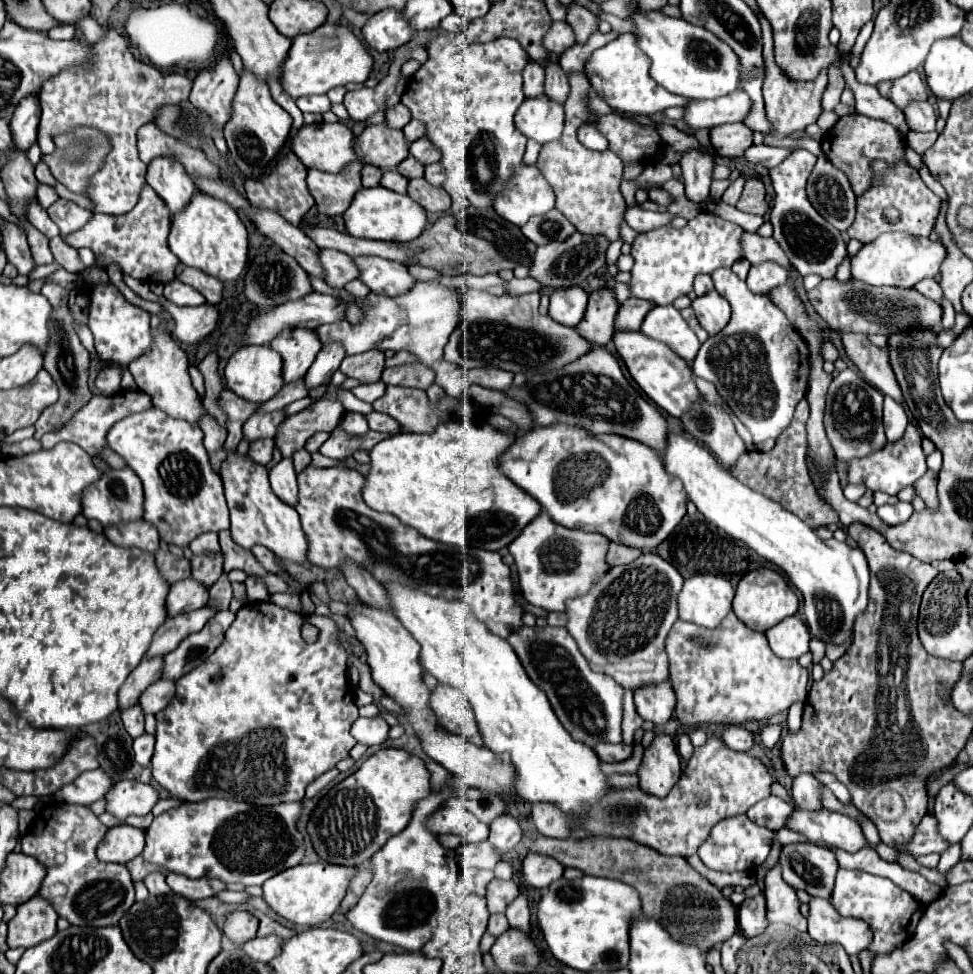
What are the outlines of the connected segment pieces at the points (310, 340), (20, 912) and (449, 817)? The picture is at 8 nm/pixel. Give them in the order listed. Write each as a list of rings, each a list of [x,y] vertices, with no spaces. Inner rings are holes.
[[[283,328],[269,346],[283,358],[283,378],[287,384],[305,376],[321,350],[319,336],[311,328]]]
[[[39,896],[17,906],[17,914],[9,920],[9,948],[31,948],[57,932],[57,914],[53,906]]]
[[[451,796],[445,806],[429,818],[427,826],[435,834],[459,834],[465,842],[483,842],[489,838],[489,826],[467,812],[459,796]]]

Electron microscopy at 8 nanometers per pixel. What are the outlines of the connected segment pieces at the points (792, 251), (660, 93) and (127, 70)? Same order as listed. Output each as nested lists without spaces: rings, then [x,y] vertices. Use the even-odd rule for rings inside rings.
[[[797,150],[779,166],[769,170],[775,188],[775,200],[773,200],[769,222],[773,224],[773,238],[783,248],[783,252],[787,254],[787,258],[791,260],[791,264],[801,276],[819,274],[823,278],[833,278],[837,266],[847,256],[847,246],[841,238],[841,232],[833,224],[829,224],[807,200],[805,182],[815,162],[817,158],[811,152]]]
[[[621,34],[619,38],[611,40],[603,48],[595,50],[589,60],[585,62],[585,76],[591,82],[591,88],[599,94],[599,98],[609,104],[611,108],[623,110],[623,112],[635,112],[635,114],[645,114],[651,116],[655,112],[663,112],[671,106],[687,106],[687,98],[675,96],[667,92],[663,86],[659,86],[651,76],[649,76],[649,66],[651,60],[635,46],[635,36],[633,34]]]
[[[105,28],[103,38],[97,40],[95,44],[91,44],[89,66],[65,68],[63,72],[59,72],[59,76],[51,76],[49,80],[43,82],[43,88],[41,88],[41,94],[39,94],[43,114],[41,114],[39,136],[37,136],[37,140],[41,144],[41,152],[43,155],[54,152],[55,144],[51,138],[55,134],[65,134],[65,132],[71,132],[71,130],[75,130],[79,126],[89,126],[89,128],[101,130],[107,136],[107,140],[111,144],[111,150],[105,156],[103,166],[91,176],[87,196],[93,202],[93,212],[103,212],[103,214],[113,214],[113,216],[125,214],[127,210],[131,210],[137,204],[139,190],[145,186],[147,164],[143,164],[139,160],[139,154],[137,154],[137,144],[135,144],[137,130],[143,124],[153,122],[153,114],[155,114],[155,110],[159,106],[163,106],[163,104],[179,104],[181,100],[189,98],[189,92],[191,92],[191,80],[187,76],[161,74],[155,66],[137,60],[129,50],[127,40],[115,28]]]

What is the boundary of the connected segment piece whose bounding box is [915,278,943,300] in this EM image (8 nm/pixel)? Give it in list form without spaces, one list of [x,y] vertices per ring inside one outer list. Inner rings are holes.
[[[923,280],[923,282],[919,282],[917,286],[915,286],[919,292],[923,292],[923,294],[927,294],[929,298],[937,298],[937,300],[941,300],[943,298],[943,292],[941,292],[941,288],[937,286],[937,282],[935,280]]]

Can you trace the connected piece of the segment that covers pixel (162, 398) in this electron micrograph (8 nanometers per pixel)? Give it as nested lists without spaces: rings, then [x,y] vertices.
[[[163,326],[151,328],[151,348],[147,350],[147,354],[143,354],[141,358],[135,358],[135,362],[131,362],[127,368],[133,374],[139,390],[147,392],[153,400],[153,406],[161,408],[163,412],[167,412],[171,418],[181,418],[187,420],[191,424],[197,424],[201,414],[203,414],[203,406],[201,406],[201,398],[195,392],[191,378],[189,378],[189,358],[187,354],[179,348],[179,344],[163,330]]]

